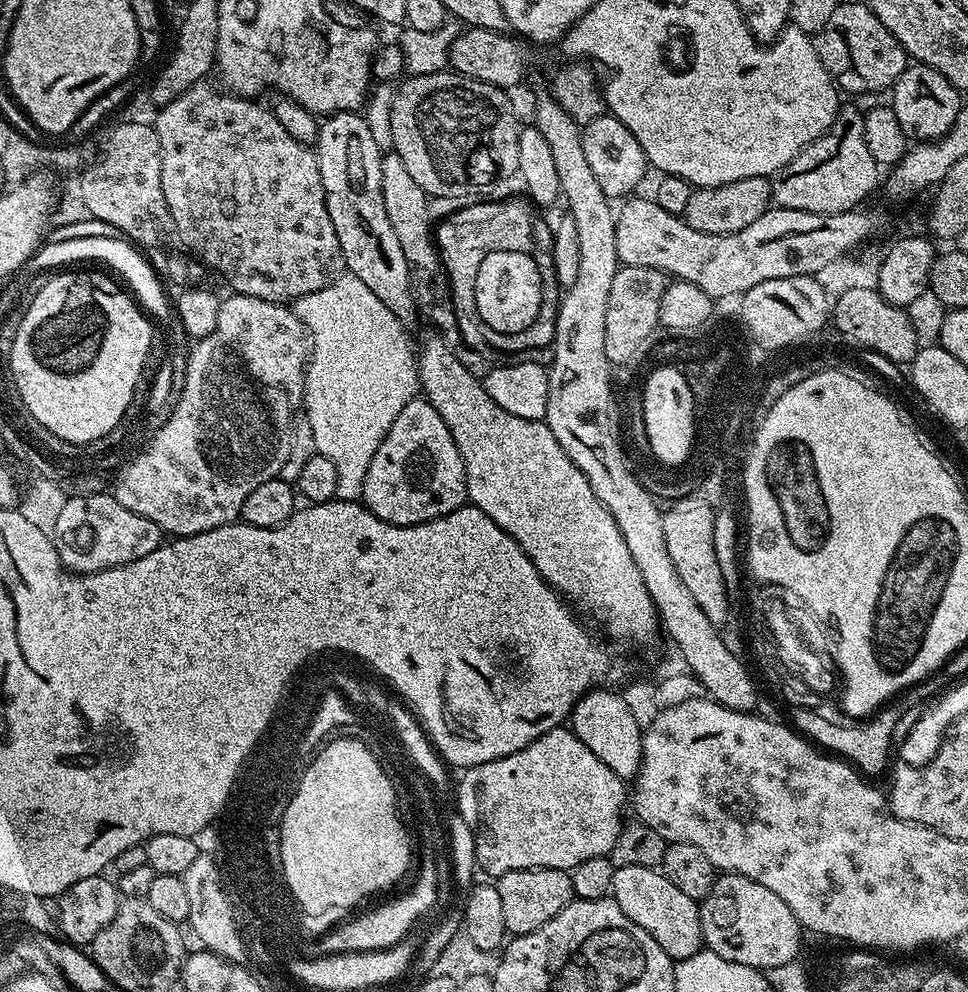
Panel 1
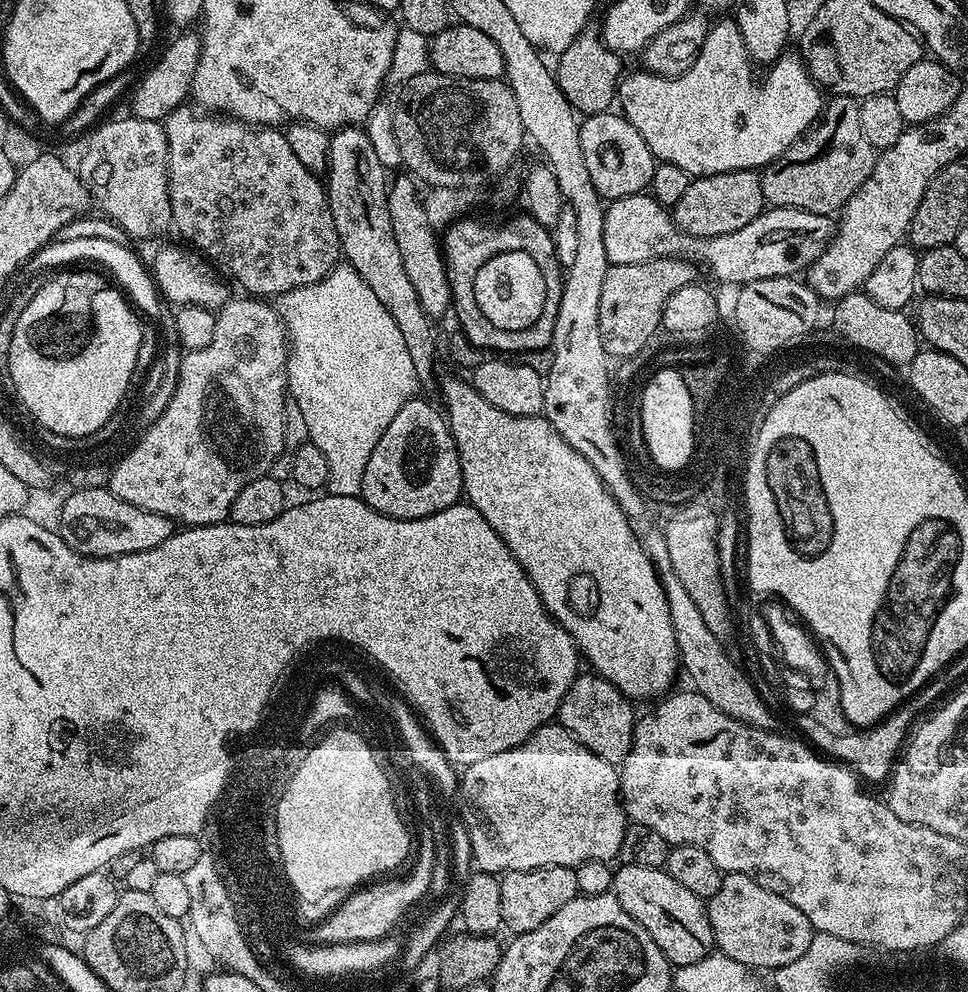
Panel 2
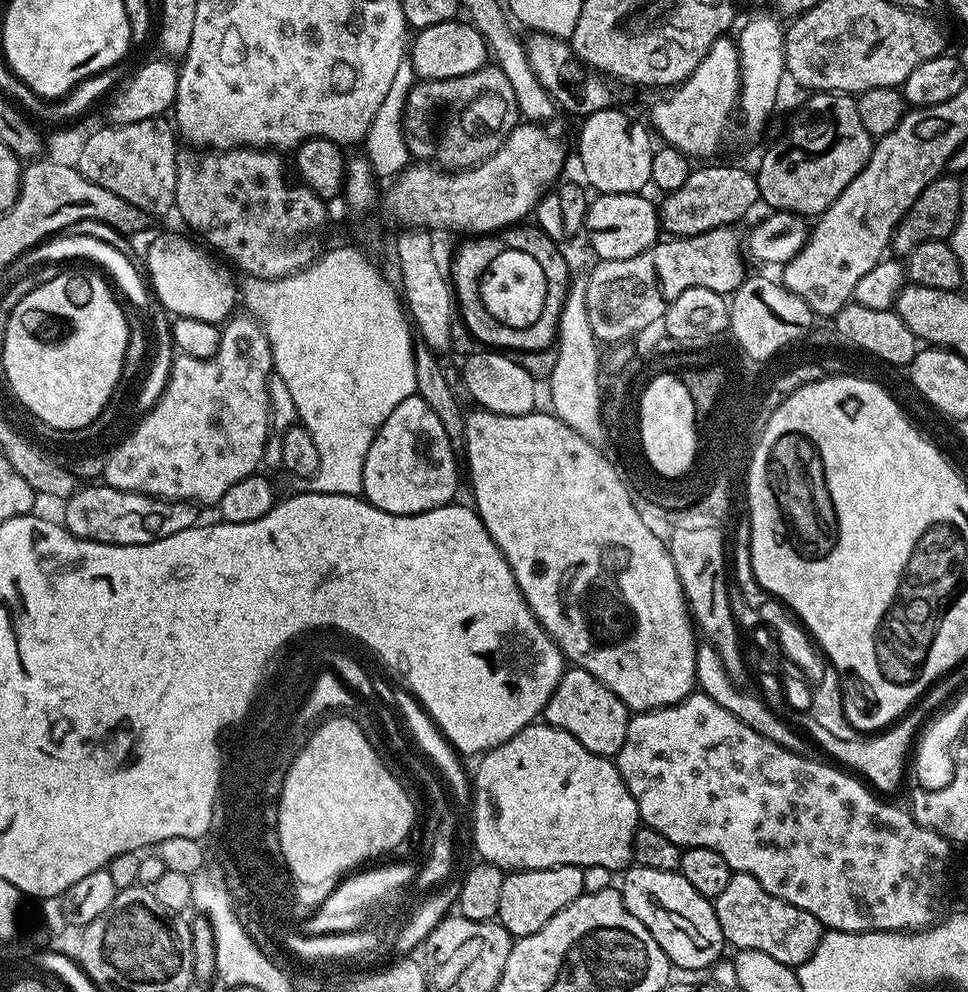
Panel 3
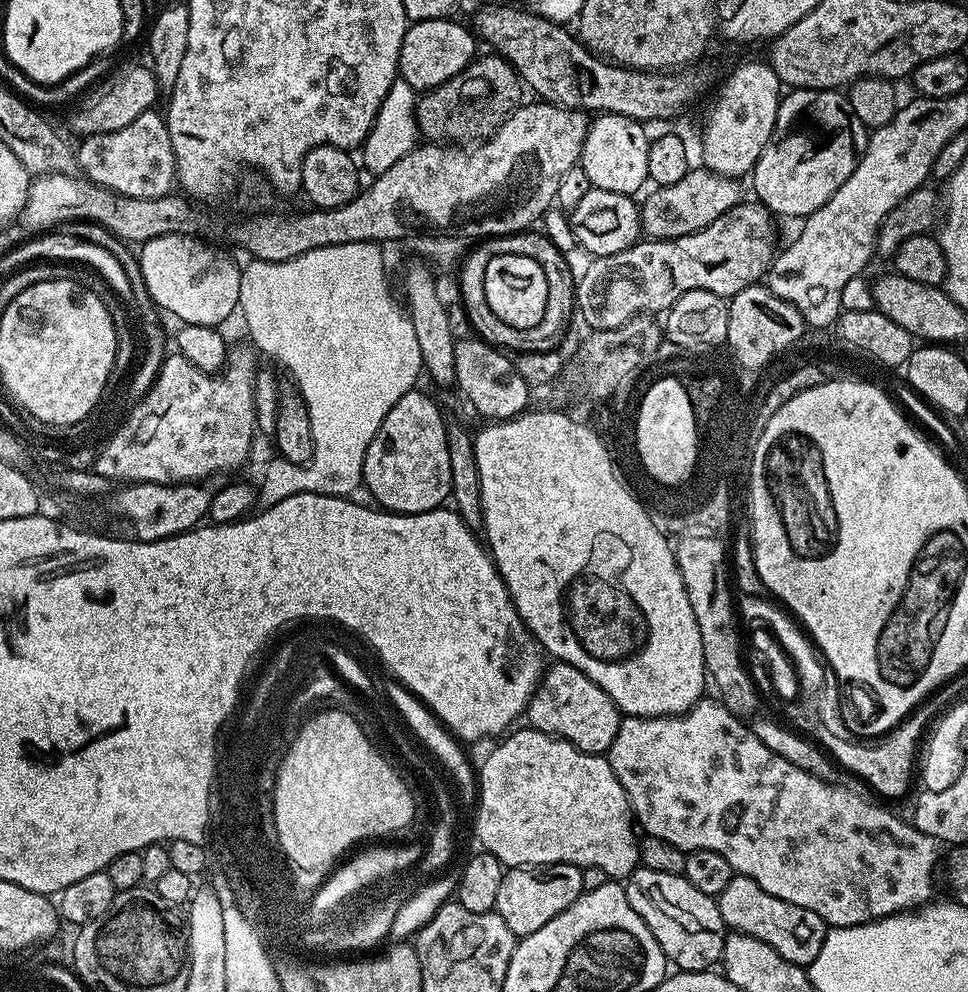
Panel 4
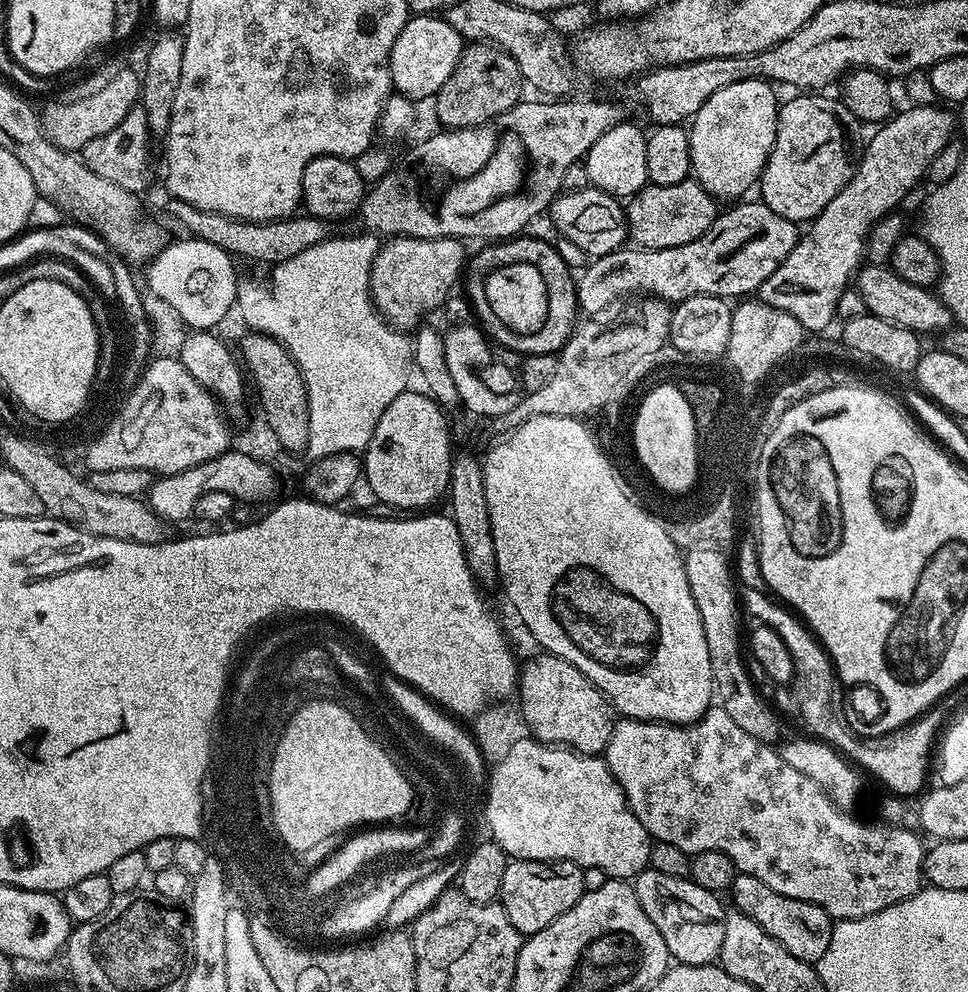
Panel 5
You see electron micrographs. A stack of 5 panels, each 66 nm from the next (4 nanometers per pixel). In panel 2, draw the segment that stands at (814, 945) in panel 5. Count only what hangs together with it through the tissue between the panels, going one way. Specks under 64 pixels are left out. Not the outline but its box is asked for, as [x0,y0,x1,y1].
[706,873,814,970]

